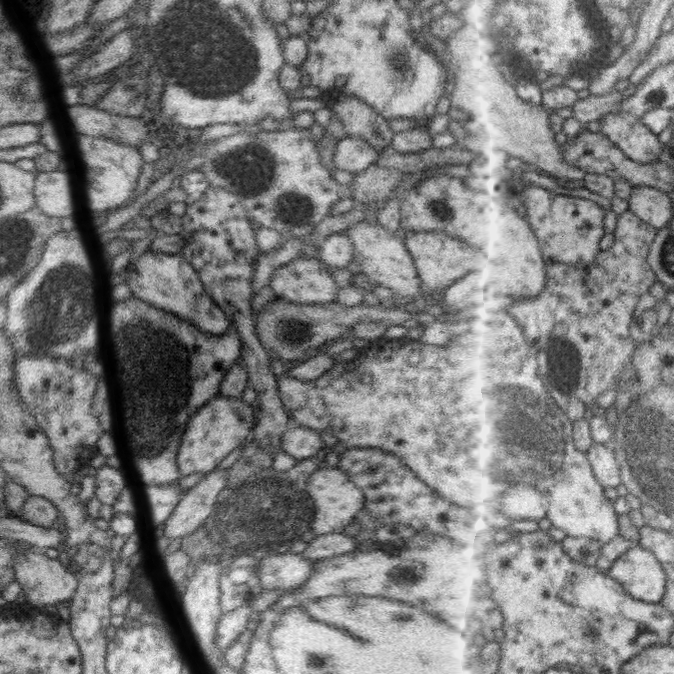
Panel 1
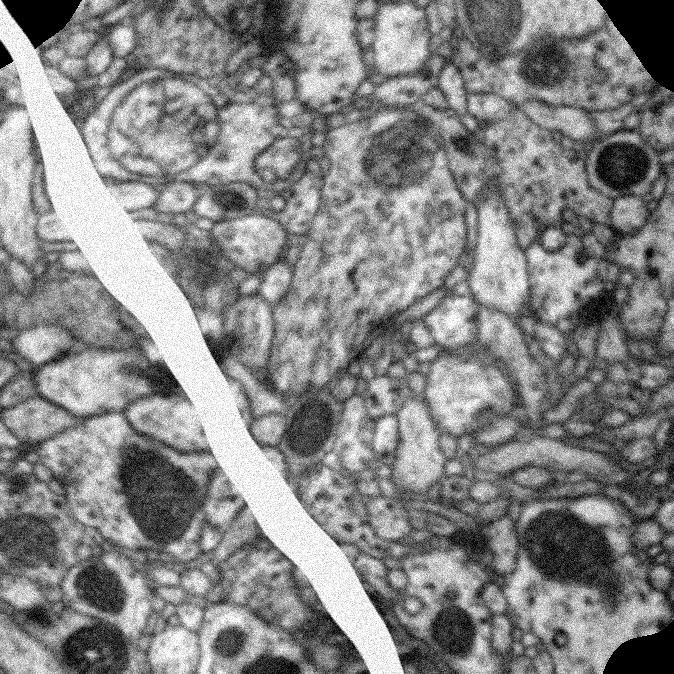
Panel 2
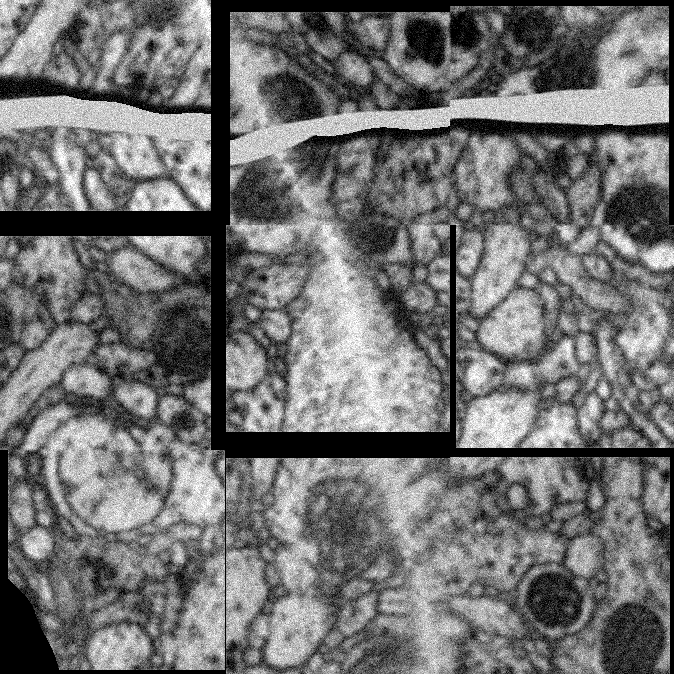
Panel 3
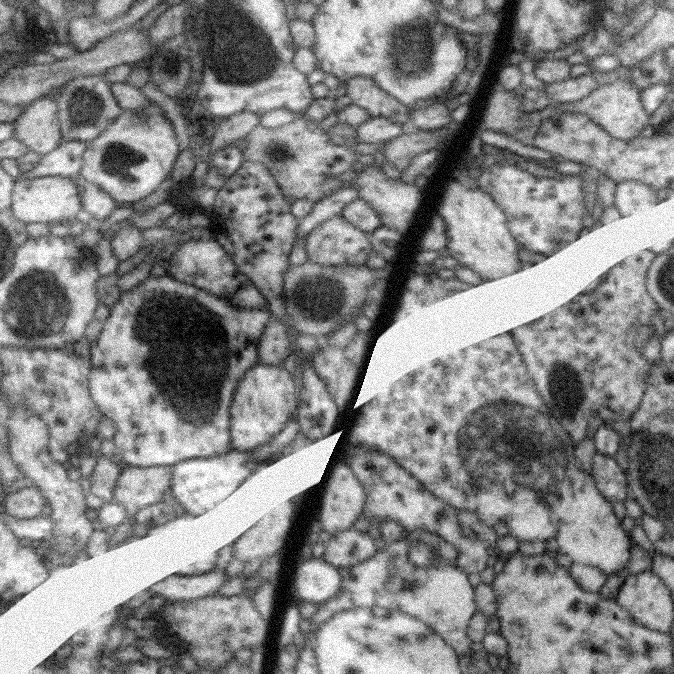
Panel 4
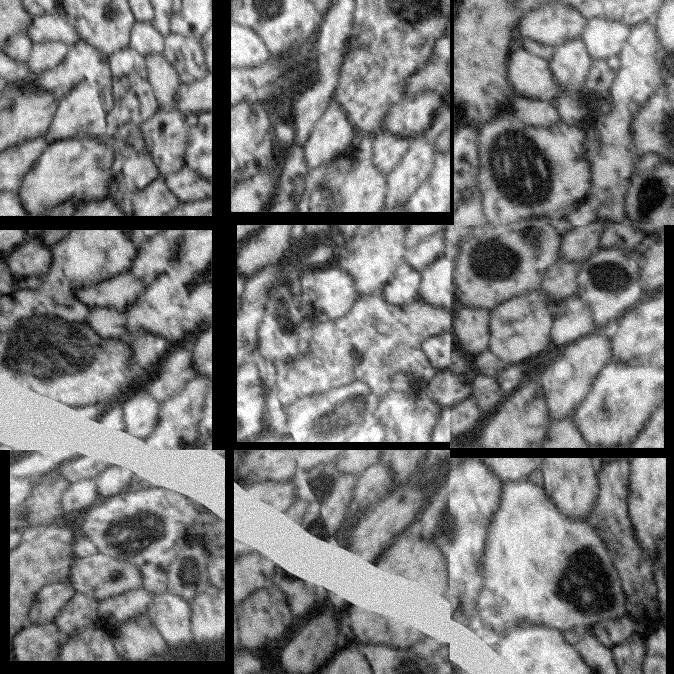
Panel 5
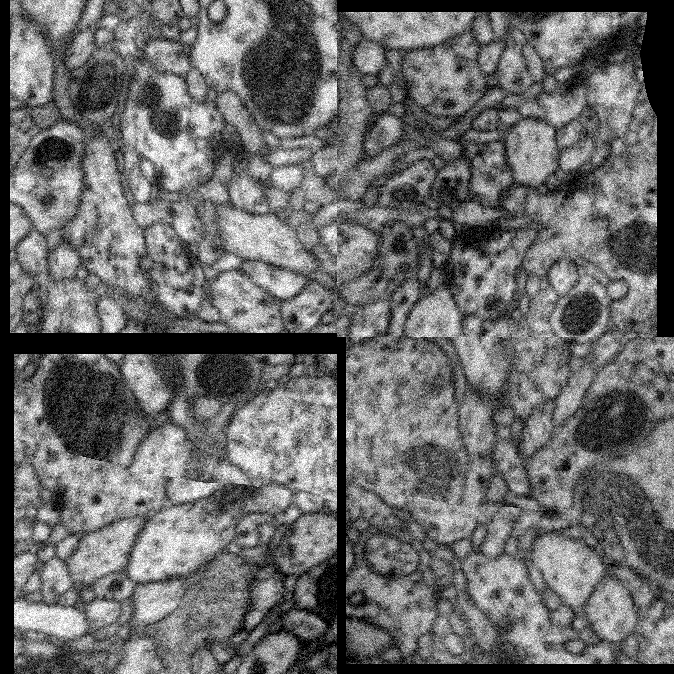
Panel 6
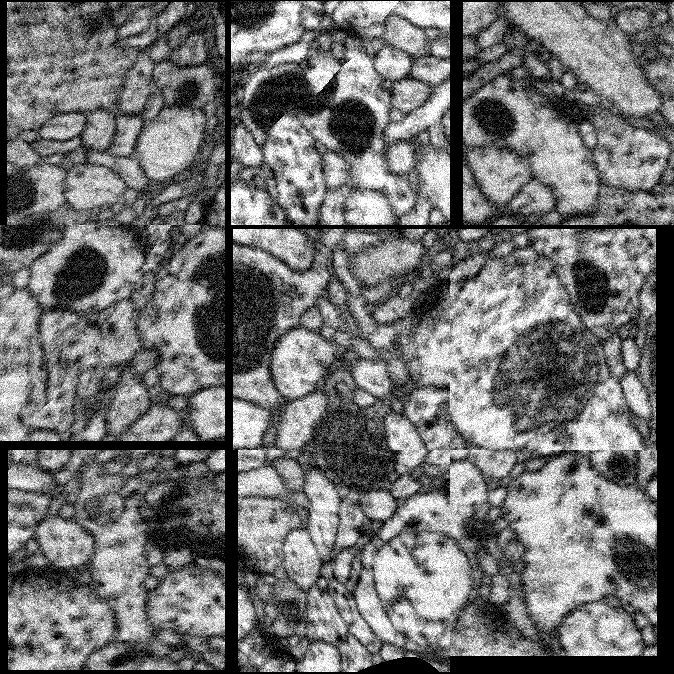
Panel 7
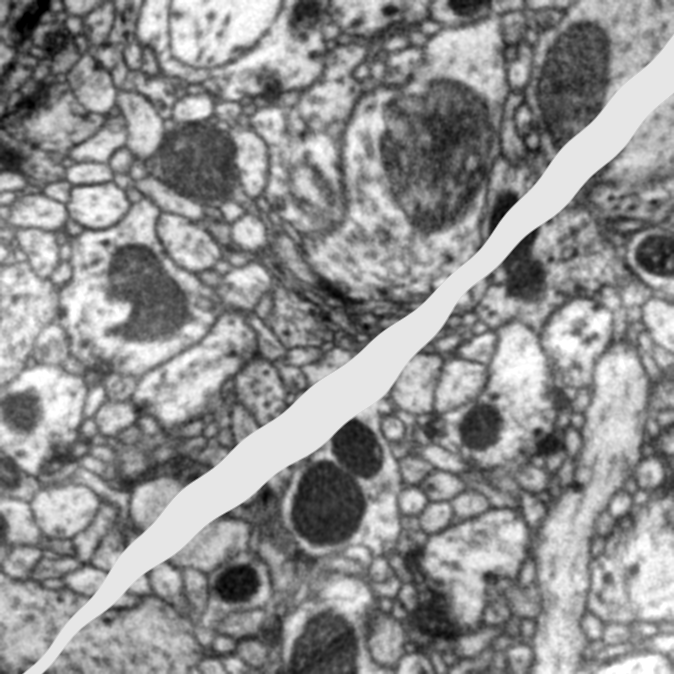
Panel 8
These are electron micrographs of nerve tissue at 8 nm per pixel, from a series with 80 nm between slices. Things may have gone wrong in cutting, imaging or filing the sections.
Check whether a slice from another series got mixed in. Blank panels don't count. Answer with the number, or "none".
5

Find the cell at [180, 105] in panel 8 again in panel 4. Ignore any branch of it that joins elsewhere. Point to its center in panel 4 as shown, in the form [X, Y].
[317, 580]

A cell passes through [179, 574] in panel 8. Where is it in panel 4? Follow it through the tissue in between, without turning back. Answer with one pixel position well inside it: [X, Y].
[68, 160]

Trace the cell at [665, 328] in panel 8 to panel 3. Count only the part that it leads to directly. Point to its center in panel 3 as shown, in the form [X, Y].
[583, 556]

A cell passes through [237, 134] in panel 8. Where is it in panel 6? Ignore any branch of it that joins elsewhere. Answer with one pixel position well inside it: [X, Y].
[310, 541]

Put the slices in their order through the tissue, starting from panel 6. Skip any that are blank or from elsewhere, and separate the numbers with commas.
6, 2, 3, 4, 1, 7, 8

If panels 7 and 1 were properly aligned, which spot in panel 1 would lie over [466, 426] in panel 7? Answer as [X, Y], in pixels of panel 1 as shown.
[439, 482]

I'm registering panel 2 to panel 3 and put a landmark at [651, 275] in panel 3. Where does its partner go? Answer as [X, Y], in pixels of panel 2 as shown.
[594, 492]

